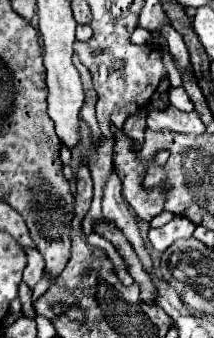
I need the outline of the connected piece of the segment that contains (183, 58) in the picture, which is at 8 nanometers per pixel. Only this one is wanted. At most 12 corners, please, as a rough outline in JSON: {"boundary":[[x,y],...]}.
{"boundary":[[168,23],[160,35],[182,67],[192,71],[182,35]]}

